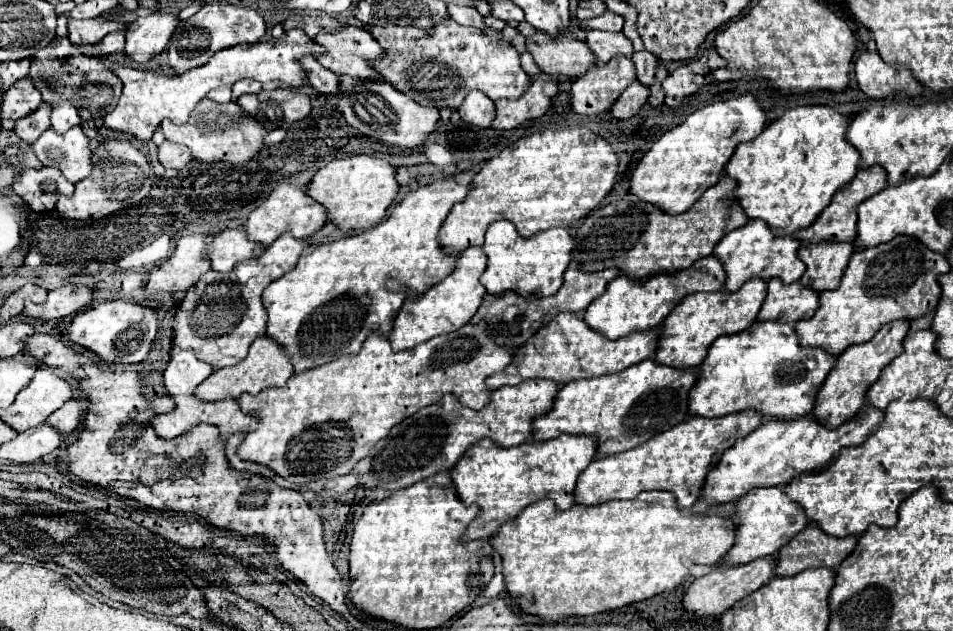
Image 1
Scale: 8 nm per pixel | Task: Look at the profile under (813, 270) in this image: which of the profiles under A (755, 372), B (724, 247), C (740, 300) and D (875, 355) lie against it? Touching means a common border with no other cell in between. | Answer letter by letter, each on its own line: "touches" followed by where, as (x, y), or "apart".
A: apart
B: touches (802, 261)
C: apart
D: apart

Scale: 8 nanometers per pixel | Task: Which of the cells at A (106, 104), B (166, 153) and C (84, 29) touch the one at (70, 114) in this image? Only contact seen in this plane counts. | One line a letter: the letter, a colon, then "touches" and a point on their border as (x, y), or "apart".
A: touches (73, 106)
B: apart
C: apart

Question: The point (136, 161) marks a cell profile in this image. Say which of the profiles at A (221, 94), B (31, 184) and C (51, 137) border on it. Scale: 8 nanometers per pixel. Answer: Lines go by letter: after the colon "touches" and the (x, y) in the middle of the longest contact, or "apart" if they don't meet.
A: apart
B: touches (64, 195)
C: touches (89, 171)

